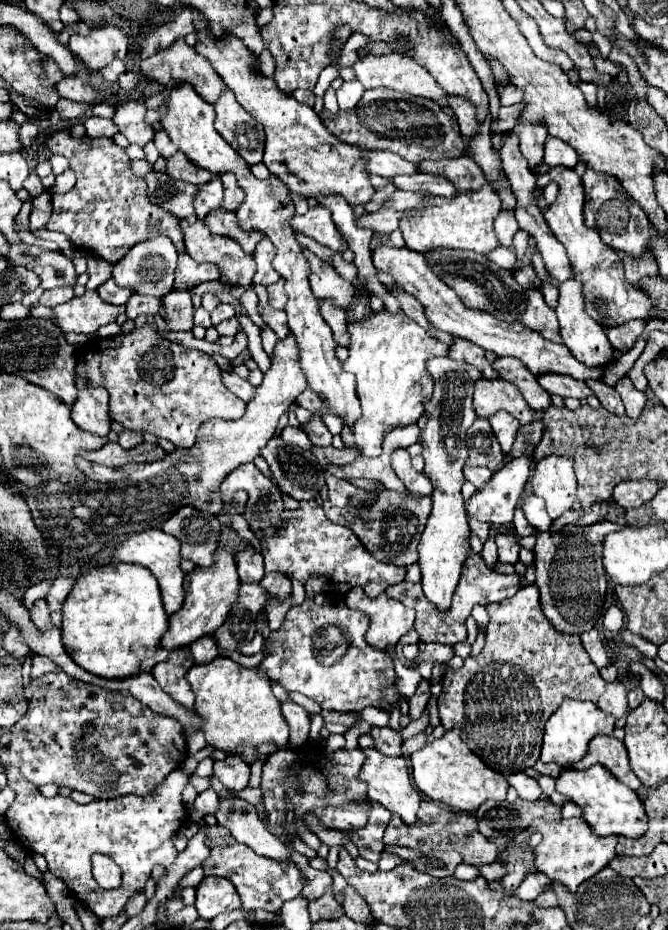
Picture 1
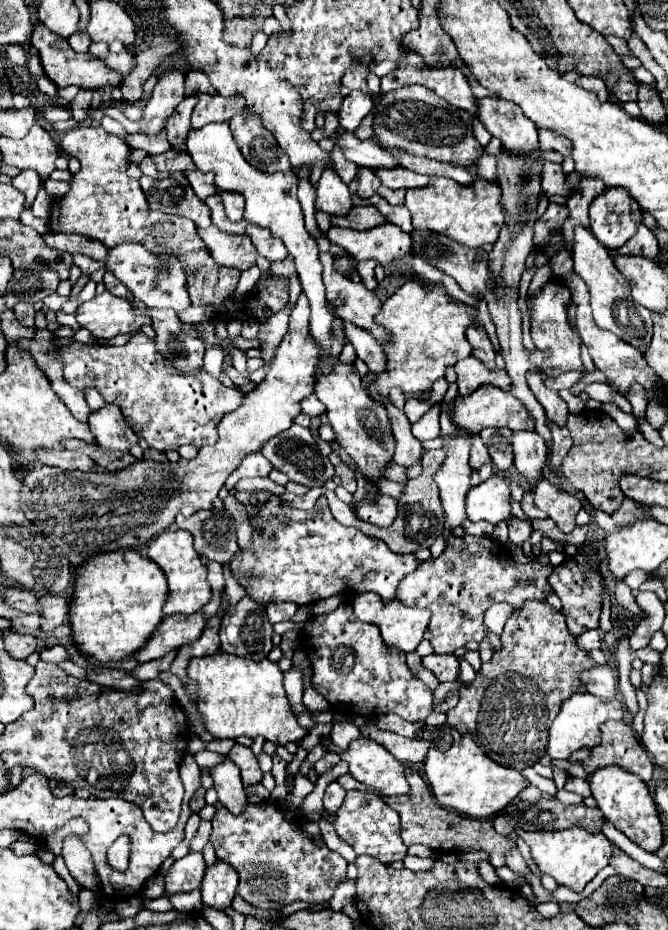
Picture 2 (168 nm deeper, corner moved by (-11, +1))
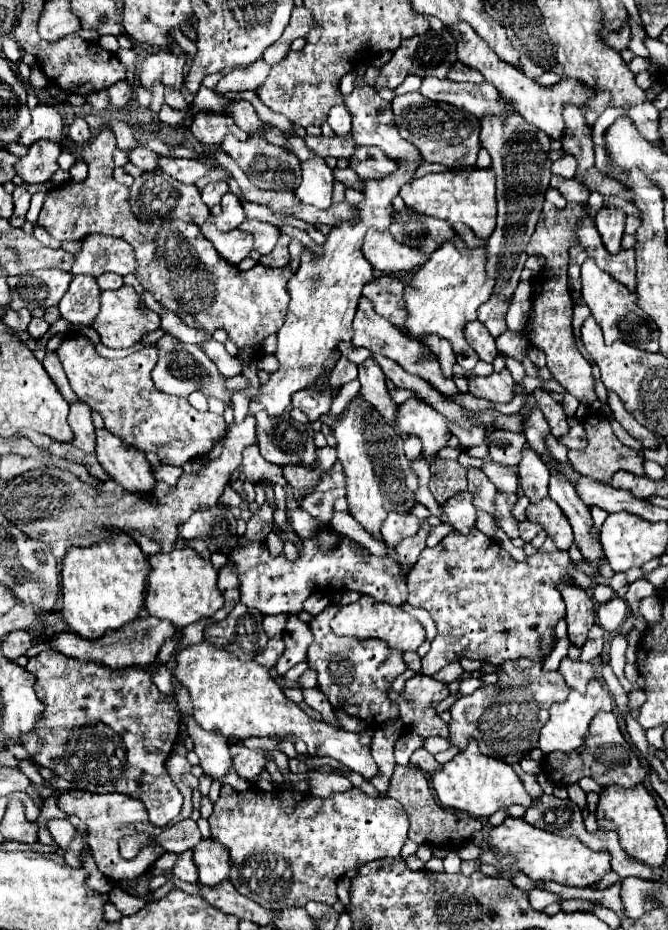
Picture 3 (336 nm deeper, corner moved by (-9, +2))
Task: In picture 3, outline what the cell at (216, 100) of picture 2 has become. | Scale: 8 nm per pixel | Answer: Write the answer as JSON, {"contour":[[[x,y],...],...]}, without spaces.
{"contour":[[[197,113],[193,117],[193,125],[189,127],[193,137],[207,147],[219,147],[225,135],[235,135],[239,141],[245,141],[249,135],[241,131],[231,117],[225,115],[205,115]]]}

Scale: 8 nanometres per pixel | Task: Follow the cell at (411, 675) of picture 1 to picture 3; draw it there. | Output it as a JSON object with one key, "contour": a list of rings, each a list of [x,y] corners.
{"contour":[[[363,595],[355,603],[341,605],[337,615],[331,621],[331,629],[335,635],[341,635],[341,637],[355,637],[359,641],[365,641],[365,639],[385,641],[391,649],[397,649],[401,653],[417,651],[417,647],[425,641],[425,629],[415,617],[405,613],[401,607],[373,601],[373,597],[369,595]]]}

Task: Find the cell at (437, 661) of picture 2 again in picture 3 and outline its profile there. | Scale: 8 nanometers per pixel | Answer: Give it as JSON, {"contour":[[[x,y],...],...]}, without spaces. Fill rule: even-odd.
{"contour":[[[417,673],[415,677],[405,681],[403,693],[387,691],[387,697],[399,705],[399,719],[407,733],[415,733],[423,739],[431,735],[447,735],[447,723],[437,717],[433,703],[445,699],[449,689],[445,683]],[[409,703],[409,705],[405,705]]]}

